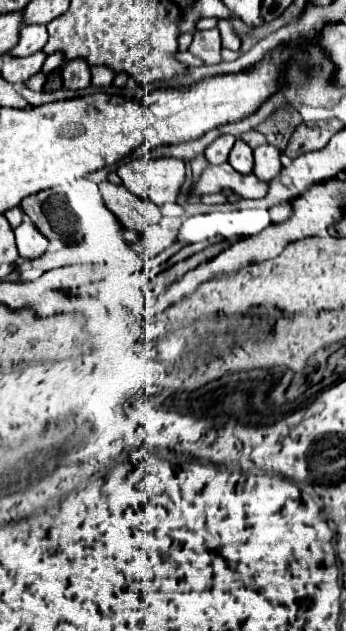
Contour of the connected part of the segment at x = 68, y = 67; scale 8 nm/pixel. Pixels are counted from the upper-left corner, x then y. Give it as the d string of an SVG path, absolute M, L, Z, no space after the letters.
M78 57L72 59L64 65L62 69L62 79L64 79L64 87L66 89L84 89L90 85L90 65Z

